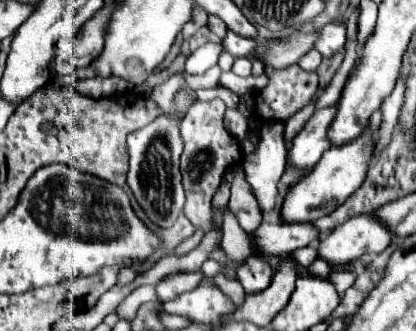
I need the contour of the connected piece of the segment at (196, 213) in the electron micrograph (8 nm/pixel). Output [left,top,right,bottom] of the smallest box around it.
[181,99,241,231]

